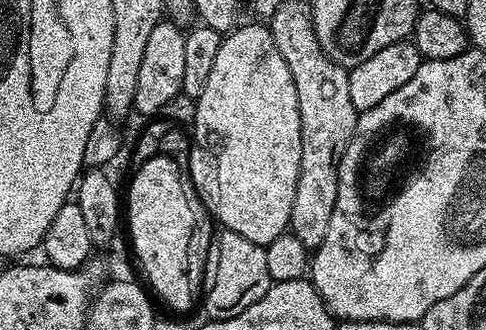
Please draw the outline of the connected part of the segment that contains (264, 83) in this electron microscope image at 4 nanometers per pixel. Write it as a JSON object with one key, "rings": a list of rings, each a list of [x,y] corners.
{"rings":[[[242,24],[222,36],[203,95],[196,98],[197,110],[191,133],[201,133],[201,141],[205,141],[209,149],[217,149],[217,157],[221,157],[220,224],[243,235],[243,239],[251,239],[251,243],[267,246],[271,239],[279,239],[279,235],[289,229],[301,158],[301,124],[295,79],[291,79],[291,71],[287,71],[279,47],[275,47],[268,24],[257,24],[261,25]]]}

